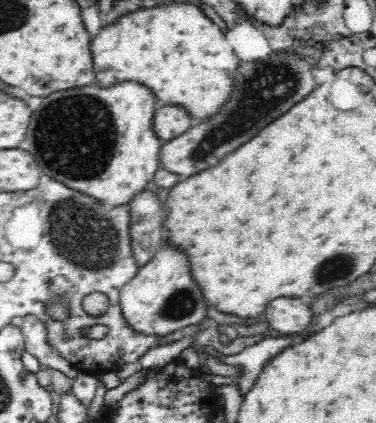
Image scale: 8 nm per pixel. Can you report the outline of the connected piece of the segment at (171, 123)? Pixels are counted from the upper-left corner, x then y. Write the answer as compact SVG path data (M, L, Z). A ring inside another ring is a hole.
M180 103L160 104L156 110L155 129L156 133L166 142L175 136L184 134L196 123L187 106Z

